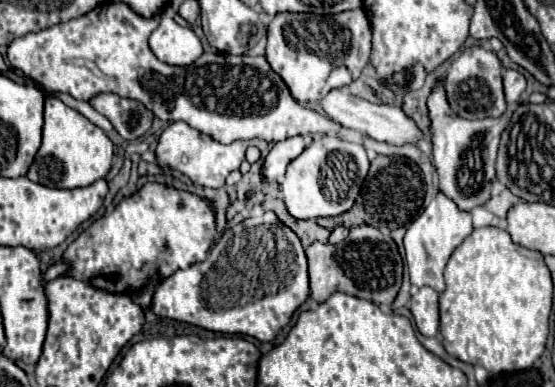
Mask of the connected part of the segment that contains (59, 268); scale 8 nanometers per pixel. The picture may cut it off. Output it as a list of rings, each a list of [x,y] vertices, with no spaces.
[[[56,262],[56,264],[52,264],[52,266],[46,270],[44,280],[52,280],[52,278],[56,278],[56,276],[66,276],[68,270],[70,270],[68,264],[64,264],[64,262]]]

